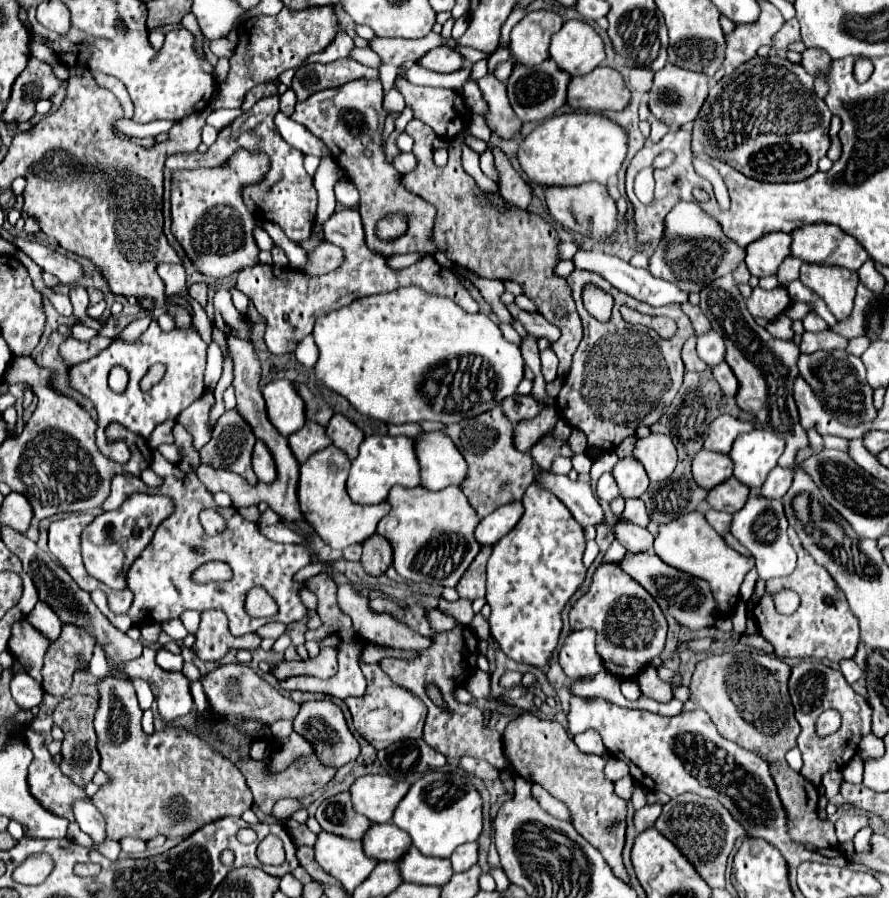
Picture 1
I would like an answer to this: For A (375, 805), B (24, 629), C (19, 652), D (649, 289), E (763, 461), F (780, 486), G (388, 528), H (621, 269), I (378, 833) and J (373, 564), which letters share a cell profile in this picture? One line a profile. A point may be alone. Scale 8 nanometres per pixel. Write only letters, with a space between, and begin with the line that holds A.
A
B C
D H
E
F
G
I
J

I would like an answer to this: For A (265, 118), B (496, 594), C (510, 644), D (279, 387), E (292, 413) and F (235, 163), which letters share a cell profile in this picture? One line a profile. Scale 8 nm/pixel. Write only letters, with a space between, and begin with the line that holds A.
A
B C
D E
F

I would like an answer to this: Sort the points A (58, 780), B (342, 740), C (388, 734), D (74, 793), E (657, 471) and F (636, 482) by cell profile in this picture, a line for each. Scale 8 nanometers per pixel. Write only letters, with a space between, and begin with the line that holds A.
A D
B
C
E
F

